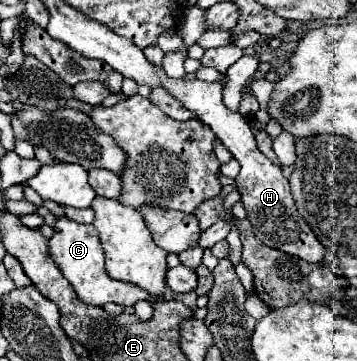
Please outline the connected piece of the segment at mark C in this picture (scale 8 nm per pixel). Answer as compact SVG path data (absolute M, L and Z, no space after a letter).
M58 217L56 225L54 225L54 235L48 239L48 253L56 261L56 265L64 273L64 277L70 281L70 285L74 287L78 299L88 305L102 307L102 305L114 301L122 307L130 307L140 299L154 301L154 297L150 297L140 287L128 285L124 281L116 281L104 271L104 251L102 251L100 237L98 237L98 231L94 229L94 225L82 225L72 219Z

